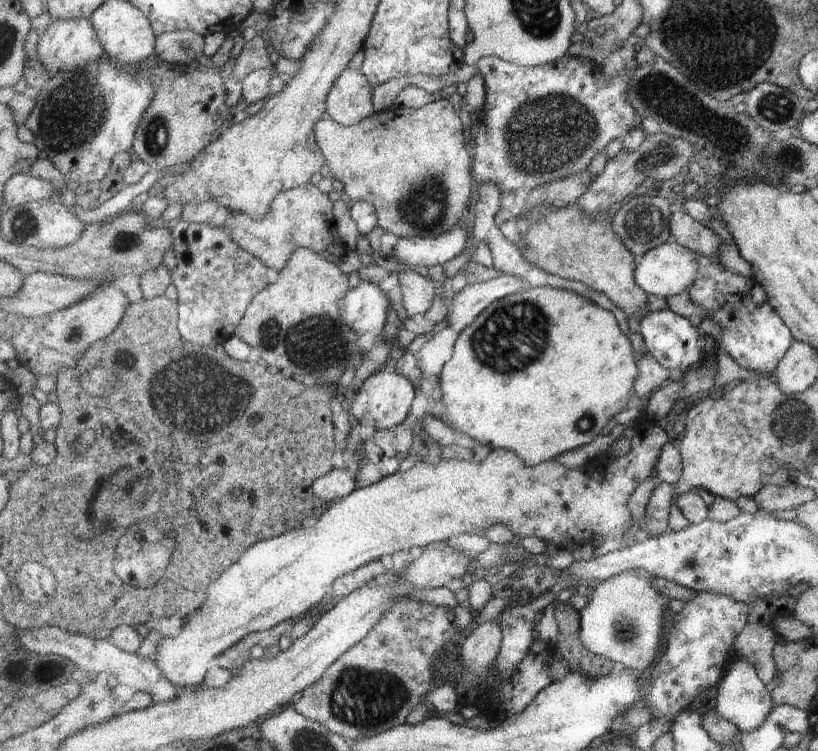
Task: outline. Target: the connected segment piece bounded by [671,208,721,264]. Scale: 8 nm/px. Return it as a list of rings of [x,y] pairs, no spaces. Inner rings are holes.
[[[676,209],[671,220],[671,228],[673,240],[691,248],[693,252],[710,258],[710,262],[721,264],[718,253],[721,238],[706,225],[694,220],[688,211]]]

